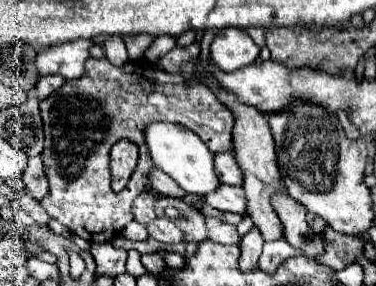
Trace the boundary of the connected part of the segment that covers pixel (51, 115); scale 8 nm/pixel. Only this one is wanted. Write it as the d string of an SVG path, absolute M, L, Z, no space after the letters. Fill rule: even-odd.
M89 57L85 63L85 73L79 79L67 81L59 91L49 95L41 101L41 117L45 127L45 149L43 149L43 163L45 163L45 175L49 179L49 193L41 199L43 209L63 223L73 235L79 235L83 239L89 239L89 243L103 243L115 239L125 223L129 223L131 217L131 205L133 199L147 187L147 173L153 167L145 141L143 141L143 129L151 121L171 121L189 127L193 133L197 133L203 143L215 153L215 151L229 151L231 145L231 129L233 129L233 115L231 111L215 99L215 95L209 91L207 85L195 79L187 79L179 73L165 73L163 69L149 65L149 61L129 61L123 67L115 67L109 63L109 59L93 59ZM119 139L129 139L139 147L139 161L133 169L133 175L127 183L127 191L113 193L109 179L109 151Z

